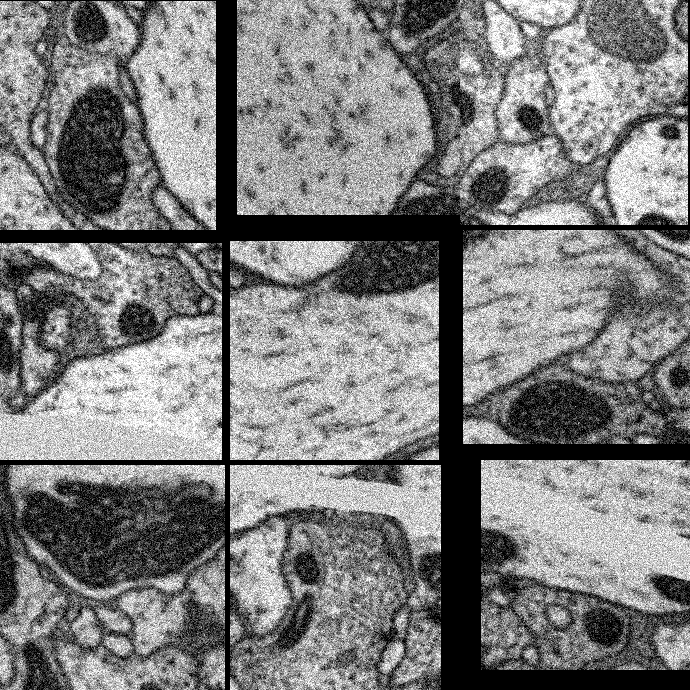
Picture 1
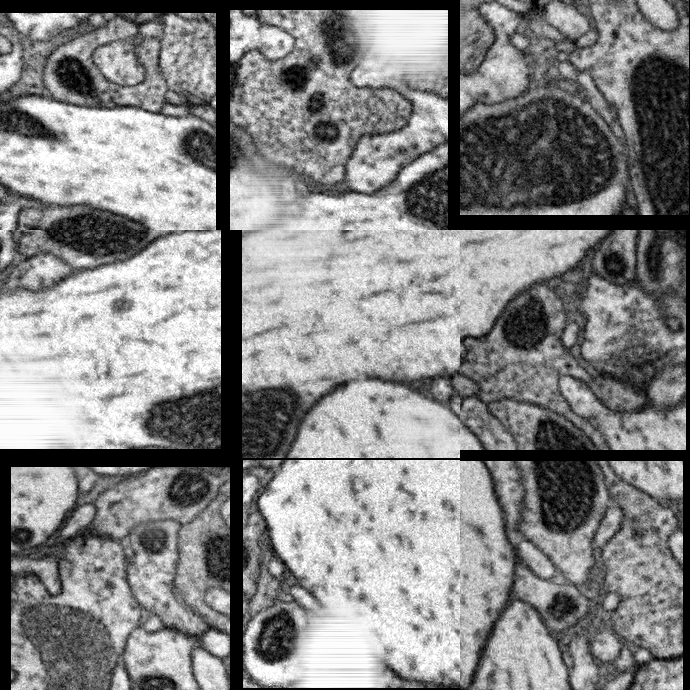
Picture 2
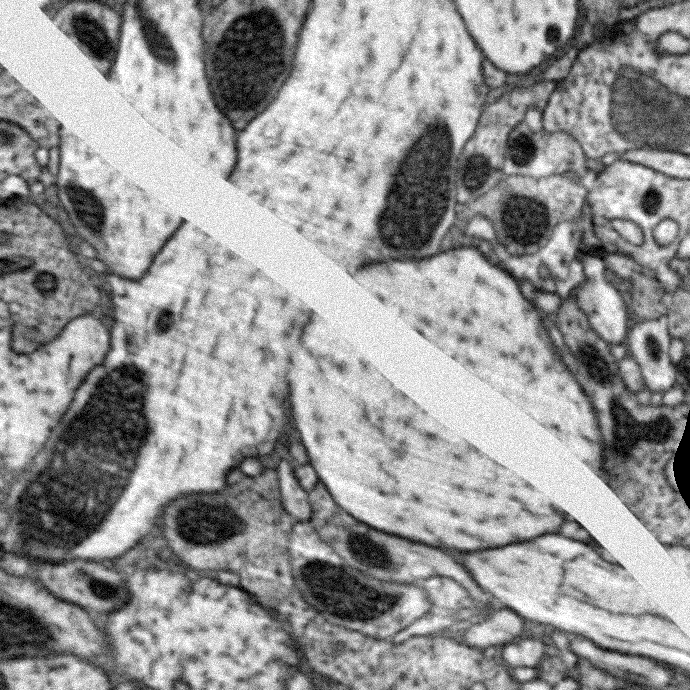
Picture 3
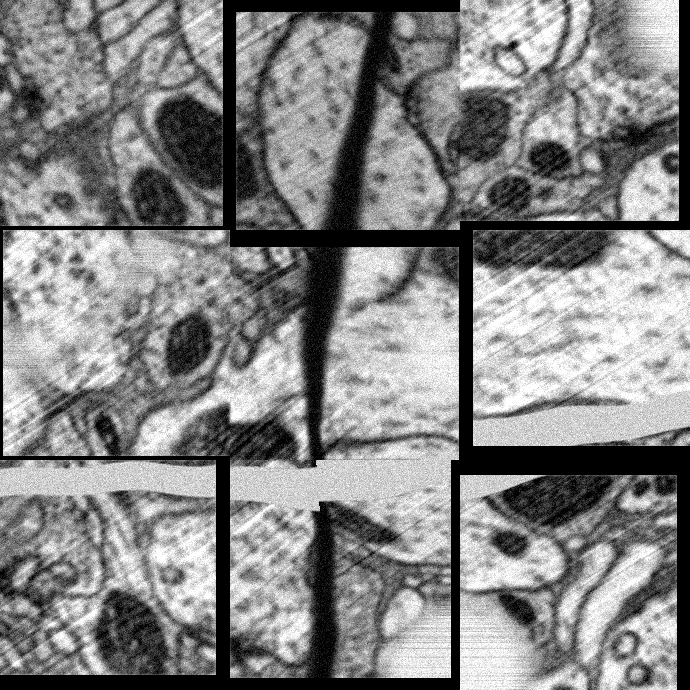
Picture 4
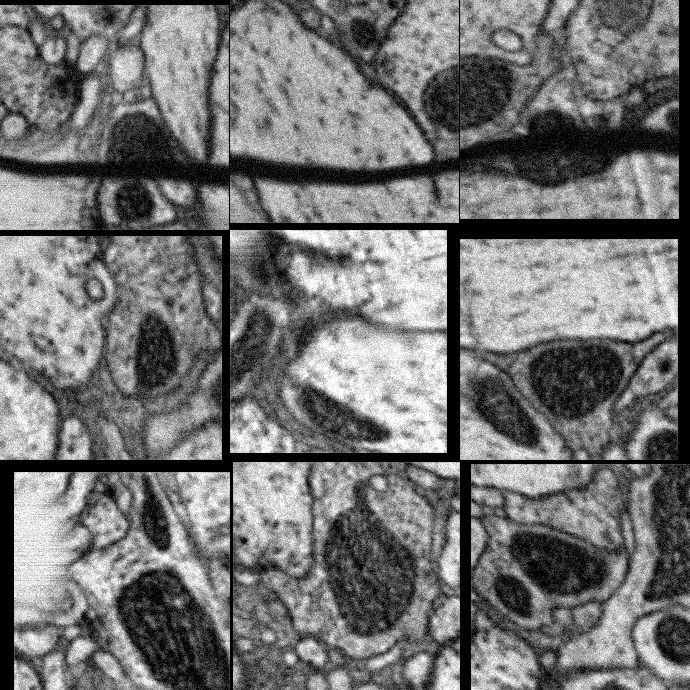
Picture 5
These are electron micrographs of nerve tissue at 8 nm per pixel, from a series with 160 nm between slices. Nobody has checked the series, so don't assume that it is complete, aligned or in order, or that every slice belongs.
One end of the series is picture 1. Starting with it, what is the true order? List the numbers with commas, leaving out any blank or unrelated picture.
1, 2, 3, 4, 5

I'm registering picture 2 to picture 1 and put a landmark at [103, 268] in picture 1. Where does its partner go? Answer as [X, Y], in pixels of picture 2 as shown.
[559, 392]

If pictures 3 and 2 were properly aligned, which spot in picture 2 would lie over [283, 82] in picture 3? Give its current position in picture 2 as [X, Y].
[107, 256]

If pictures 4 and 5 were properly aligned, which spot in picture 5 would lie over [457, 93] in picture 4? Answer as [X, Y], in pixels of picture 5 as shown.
[429, 49]

